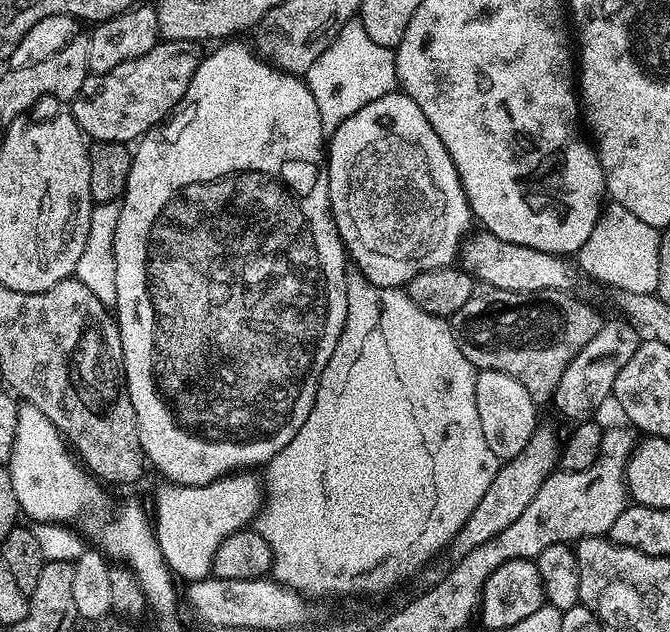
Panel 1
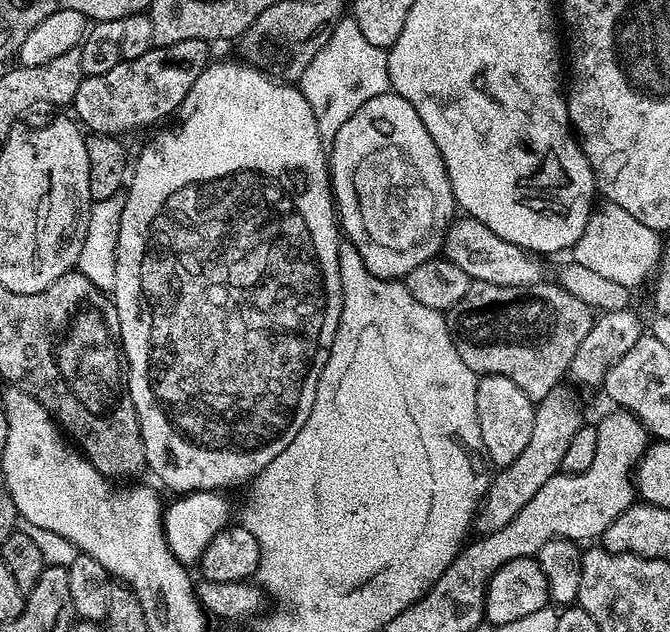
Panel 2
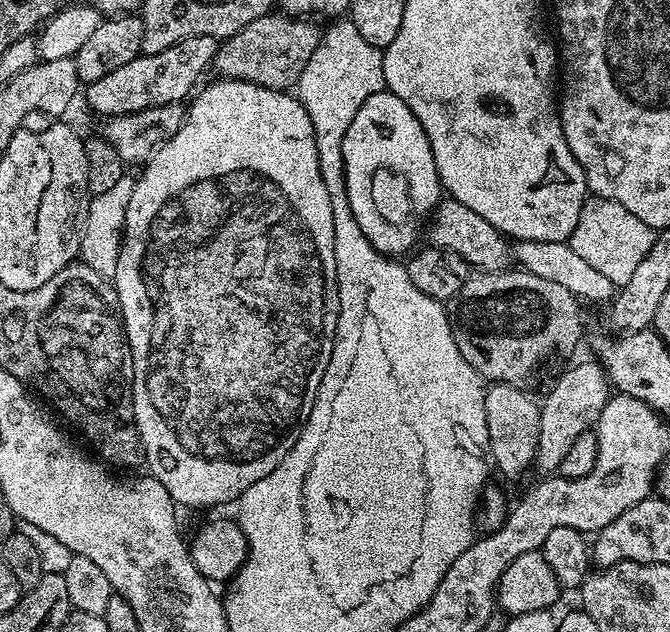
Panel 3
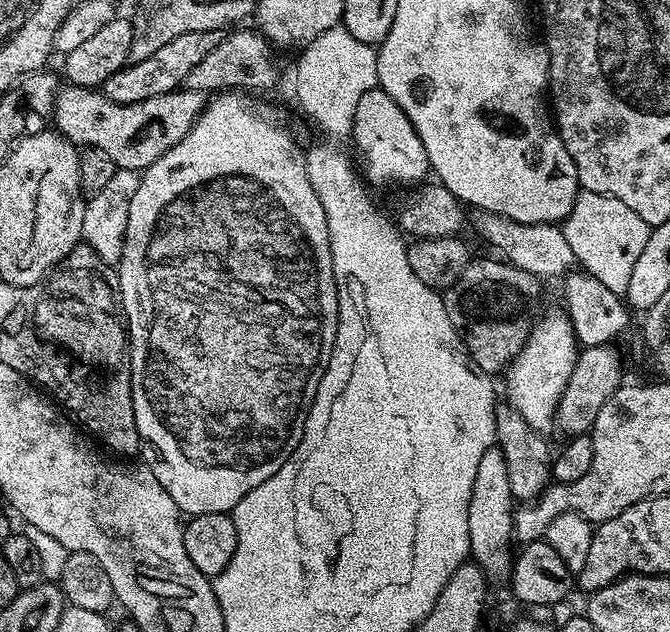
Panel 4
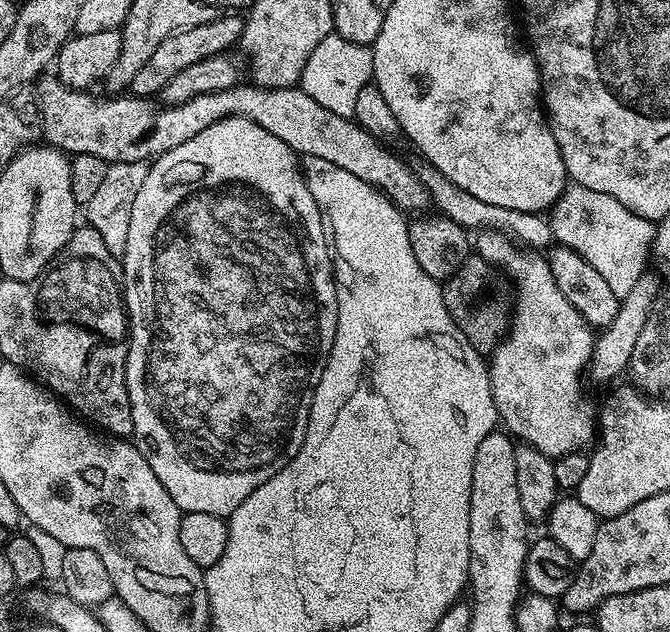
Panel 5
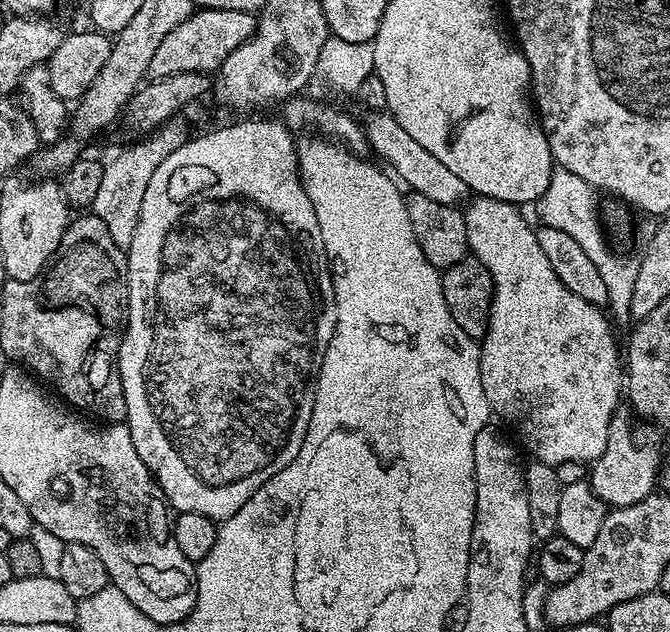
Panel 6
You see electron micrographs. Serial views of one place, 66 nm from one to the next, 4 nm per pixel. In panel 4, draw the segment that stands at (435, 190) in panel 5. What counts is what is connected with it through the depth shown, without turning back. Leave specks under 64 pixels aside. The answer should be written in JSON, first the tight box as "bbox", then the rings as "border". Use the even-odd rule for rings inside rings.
{"bbox":[470,211,576,278],"border":[[[473,211],[470,224],[476,227],[481,238],[488,244],[497,248],[503,259],[518,269],[533,273],[538,278],[544,276],[561,277],[571,271],[576,264],[573,251],[567,245],[563,229],[554,224],[526,224],[514,222],[502,214],[493,212]],[[473,215],[473,216],[472,216]]]}

